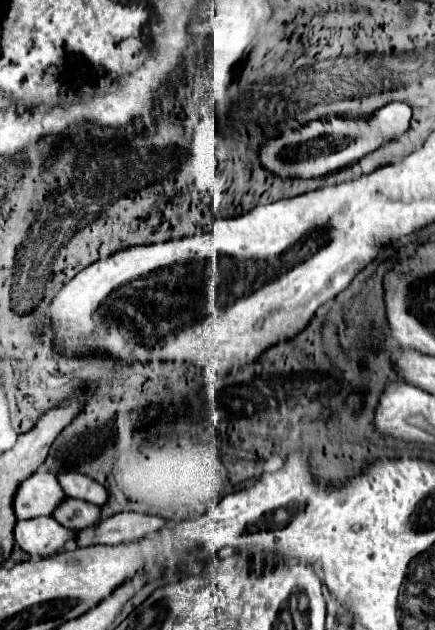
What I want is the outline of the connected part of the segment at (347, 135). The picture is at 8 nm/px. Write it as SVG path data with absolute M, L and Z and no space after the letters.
M388 102L370 114L370 118L318 118L296 130L286 130L278 138L266 140L258 148L258 162L262 168L278 174L278 178L318 178L336 174L378 150L388 140L398 138L410 128L412 110L404 102Z

